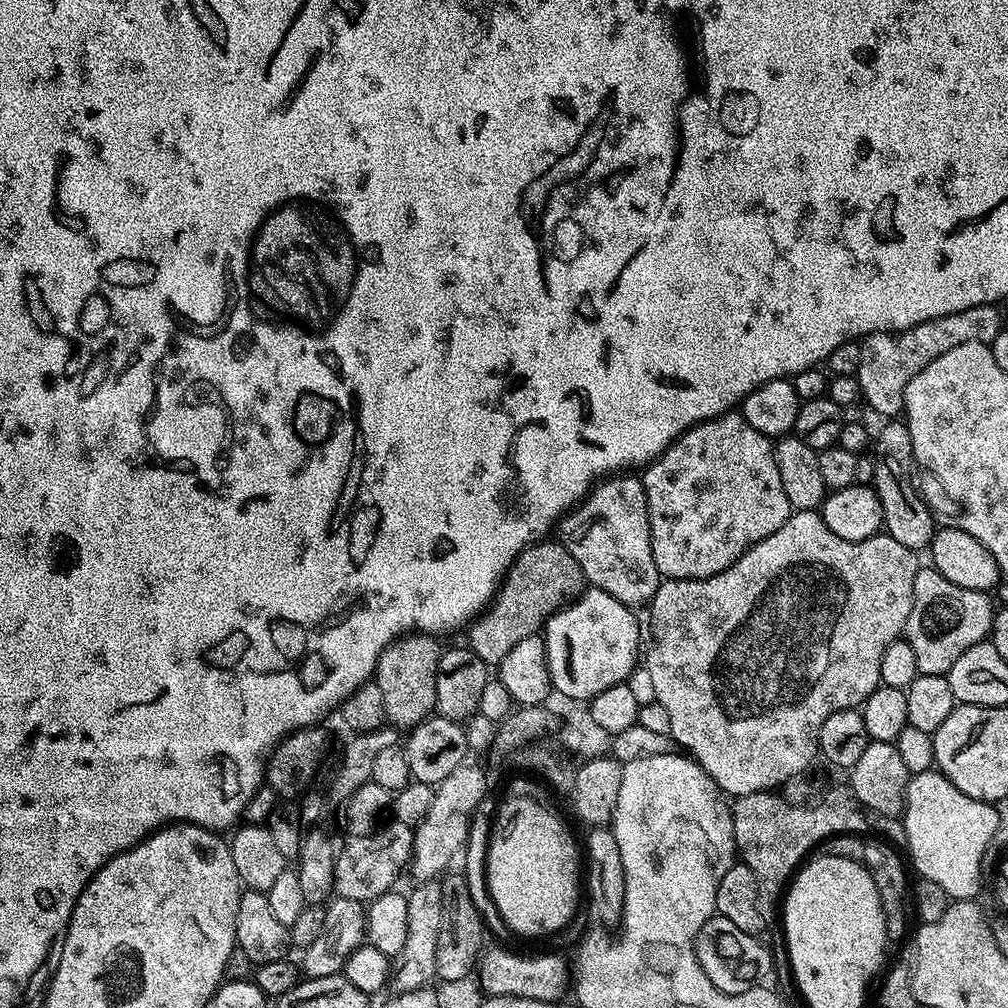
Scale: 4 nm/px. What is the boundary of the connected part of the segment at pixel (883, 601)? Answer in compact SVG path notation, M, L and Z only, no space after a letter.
M793 511L787 522L782 526L778 526L778 530L774 530L774 534L770 534L770 538L762 538L762 542L758 542L753 548L746 550L740 558L738 558L729 568L722 570L718 574L714 574L710 578L702 578L701 580L666 580L661 579L658 590L652 596L650 601L650 609L652 608L652 645L647 645L646 656L648 652L648 680L652 683L652 692L655 703L661 704L666 709L666 718L668 719L667 731L670 733L671 739L681 744L679 747L683 749L687 755L691 756L702 770L706 770L706 774L710 774L710 778L714 778L714 782L720 787L720 791L729 797L735 798L745 796L746 794L754 794L755 792L771 792L779 789L779 784L784 784L787 780L795 778L799 772L804 772L812 764L812 759L817 759L820 747L818 746L818 730L822 726L822 722L826 722L826 718L830 718L830 714L834 714L838 710L846 710L847 708L860 708L866 698L870 698L870 694L874 689L879 688L880 671L882 670L882 654L886 654L886 646L890 646L890 642L901 639L906 626L906 618L910 618L910 606L914 602L914 578L918 571L918 563L916 564L917 553L911 548L902 546L902 542L894 542L894 538L890 538L887 534L877 534L866 538L862 542L850 542L846 538L838 538L838 534L834 534L834 530L830 530L830 526L826 526L823 515L819 511L810 512Z

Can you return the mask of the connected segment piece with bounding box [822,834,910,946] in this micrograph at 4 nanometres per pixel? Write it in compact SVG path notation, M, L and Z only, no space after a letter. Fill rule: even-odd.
M864 834L831 836L824 841L822 852L825 856L841 856L847 860L858 862L867 870L870 878L874 878L874 886L878 890L878 898L882 902L882 914L886 922L886 938L888 944L894 946L908 932L908 916L910 920L909 869L906 867L905 857L903 855L900 857L890 845L883 844L880 840L867 840L866 837L867 835ZM904 864L906 869L904 869Z

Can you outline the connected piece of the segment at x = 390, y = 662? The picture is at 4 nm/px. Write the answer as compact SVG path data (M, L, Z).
M405 634L382 650L376 663L374 681L381 687L385 714L391 727L411 730L436 707L436 675L442 651L441 641L431 634Z

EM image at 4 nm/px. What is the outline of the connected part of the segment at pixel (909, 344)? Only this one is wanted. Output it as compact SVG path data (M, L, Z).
M979 304L961 312L946 314L942 318L927 320L905 332L875 332L873 336L863 337L859 341L862 363L855 374L863 403L884 416L880 418L899 417L904 411L906 386L910 386L914 374L930 366L934 358L942 358L946 350L954 350L954 346L962 346L962 342L991 345L1002 327L998 309L996 304Z

